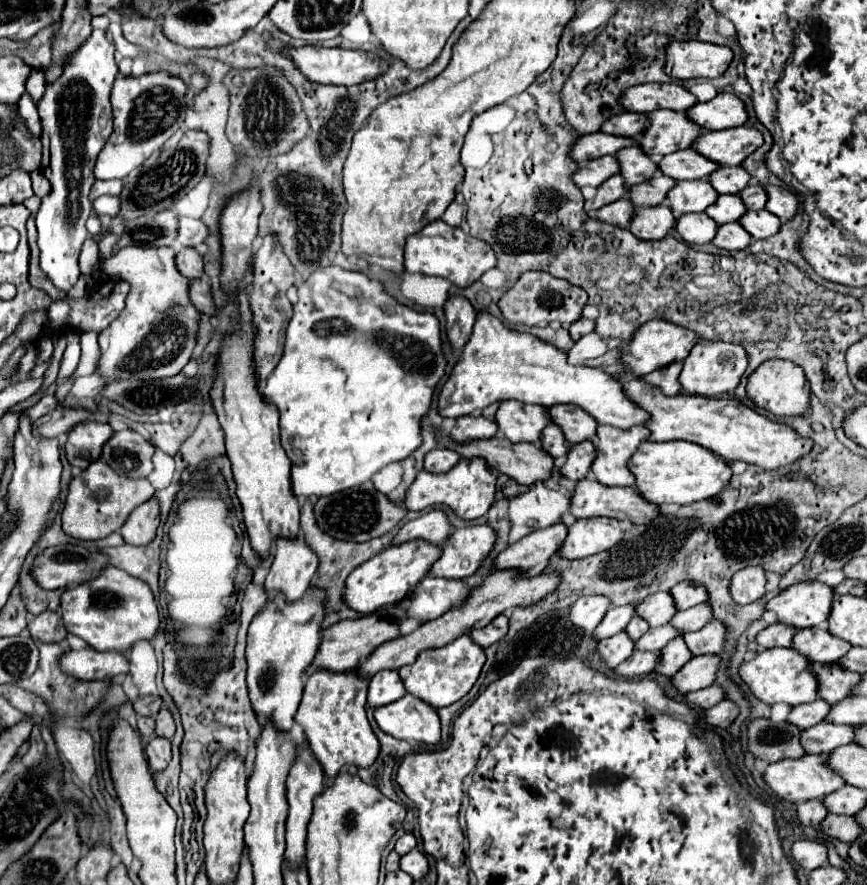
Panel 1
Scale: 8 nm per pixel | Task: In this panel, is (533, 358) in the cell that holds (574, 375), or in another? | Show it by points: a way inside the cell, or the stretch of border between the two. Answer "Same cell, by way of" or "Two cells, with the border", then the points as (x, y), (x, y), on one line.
Same cell, by way of (554, 363)

